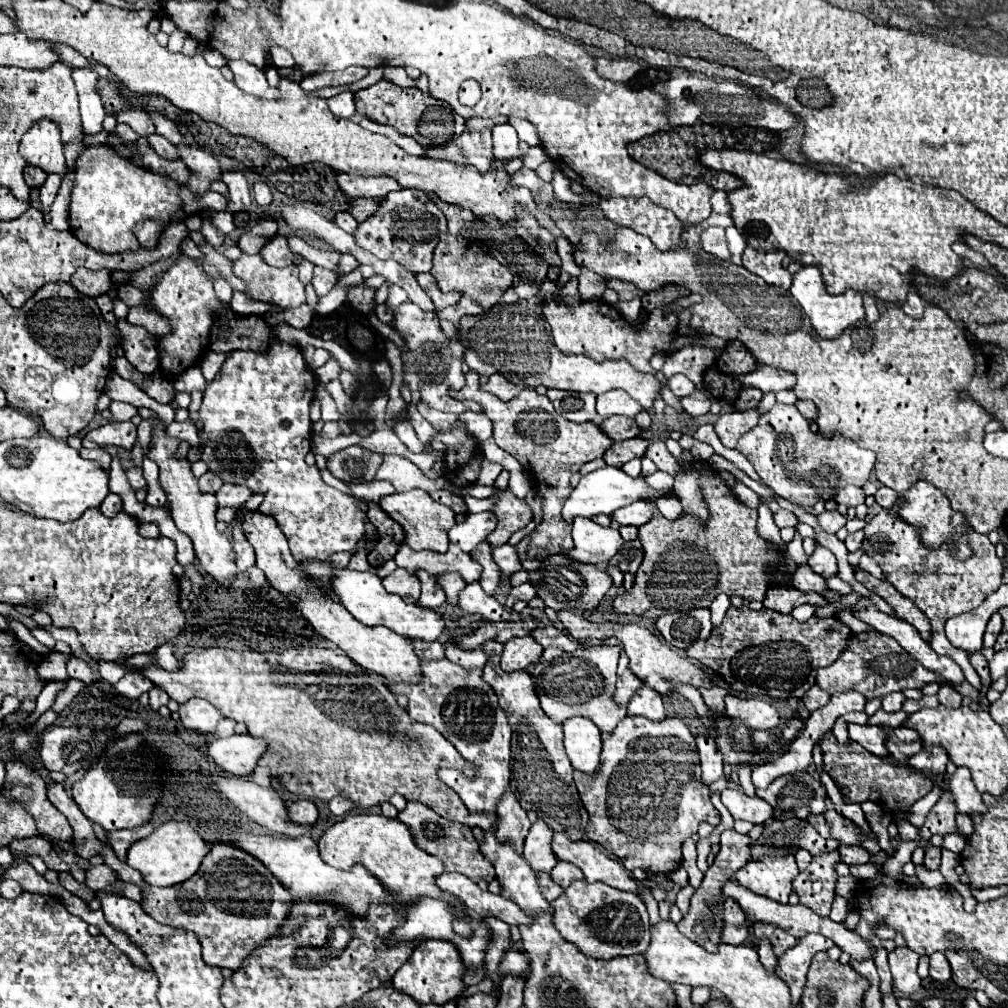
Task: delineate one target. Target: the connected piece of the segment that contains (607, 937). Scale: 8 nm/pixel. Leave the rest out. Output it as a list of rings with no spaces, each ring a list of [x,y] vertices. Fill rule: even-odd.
[[[572,882],[564,894],[552,902],[552,922],[562,938],[576,944],[582,954],[596,960],[644,954],[646,946],[650,946],[650,924],[644,902],[632,892],[622,892],[602,882]],[[610,908],[616,908],[616,916],[608,922]]]

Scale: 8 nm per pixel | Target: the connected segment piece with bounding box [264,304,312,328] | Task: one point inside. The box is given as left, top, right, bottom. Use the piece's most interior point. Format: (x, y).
(300, 317)

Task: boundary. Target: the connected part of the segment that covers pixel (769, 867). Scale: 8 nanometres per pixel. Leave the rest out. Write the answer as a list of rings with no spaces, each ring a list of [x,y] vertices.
[[[788,854],[788,856],[766,856],[766,858],[758,858],[758,860],[750,860],[744,868],[740,868],[736,872],[736,880],[748,888],[750,892],[758,894],[758,896],[764,896],[764,898],[770,898],[770,900],[776,900],[776,902],[782,902],[782,904],[788,904],[788,896],[792,894],[792,880],[798,876],[798,866],[794,862],[794,856]]]

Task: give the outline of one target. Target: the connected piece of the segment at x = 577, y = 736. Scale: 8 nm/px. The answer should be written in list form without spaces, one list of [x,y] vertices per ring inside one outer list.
[[[582,716],[568,718],[564,724],[564,748],[572,766],[580,772],[594,774],[598,768],[602,738],[598,726]]]

